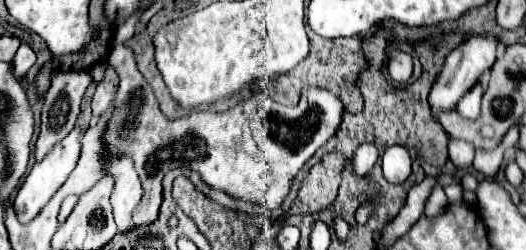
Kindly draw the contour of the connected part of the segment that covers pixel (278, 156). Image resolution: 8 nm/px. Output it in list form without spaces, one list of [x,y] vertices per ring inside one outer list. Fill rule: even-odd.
[[[134,16],[132,20],[124,20],[124,24],[114,34],[114,48],[110,52],[108,64],[114,66],[116,72],[120,74],[120,88],[118,88],[118,94],[114,100],[116,110],[114,110],[114,116],[110,120],[108,132],[104,136],[110,152],[118,152],[118,150],[130,152],[130,156],[136,164],[136,172],[142,180],[144,196],[142,196],[138,208],[134,210],[134,224],[136,226],[148,226],[148,224],[152,224],[152,220],[158,218],[160,204],[162,204],[162,178],[172,168],[190,168],[190,170],[198,172],[200,178],[210,188],[226,192],[232,198],[260,204],[266,210],[282,208],[282,202],[286,200],[286,196],[292,190],[294,176],[306,166],[306,162],[316,154],[316,150],[322,148],[338,132],[338,128],[342,124],[342,114],[344,114],[340,100],[328,90],[308,88],[302,92],[300,104],[294,108],[288,108],[288,106],[276,104],[268,96],[268,92],[262,90],[224,114],[192,112],[190,116],[184,116],[180,120],[168,120],[160,112],[150,84],[142,78],[140,70],[136,68],[134,52],[128,46],[124,46],[124,42],[134,36],[136,22],[138,22],[138,16]]]

